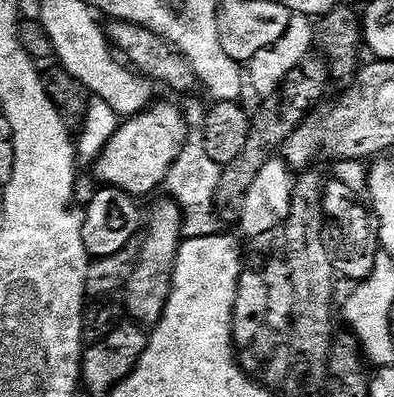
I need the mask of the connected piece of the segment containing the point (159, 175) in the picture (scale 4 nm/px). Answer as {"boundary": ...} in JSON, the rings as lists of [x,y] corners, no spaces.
{"boundary":[[[154,103],[135,116],[122,120],[105,149],[95,160],[97,177],[105,187],[121,189],[135,199],[161,189],[171,171],[171,163],[179,155],[185,138],[191,132],[181,113],[173,105]]]}

